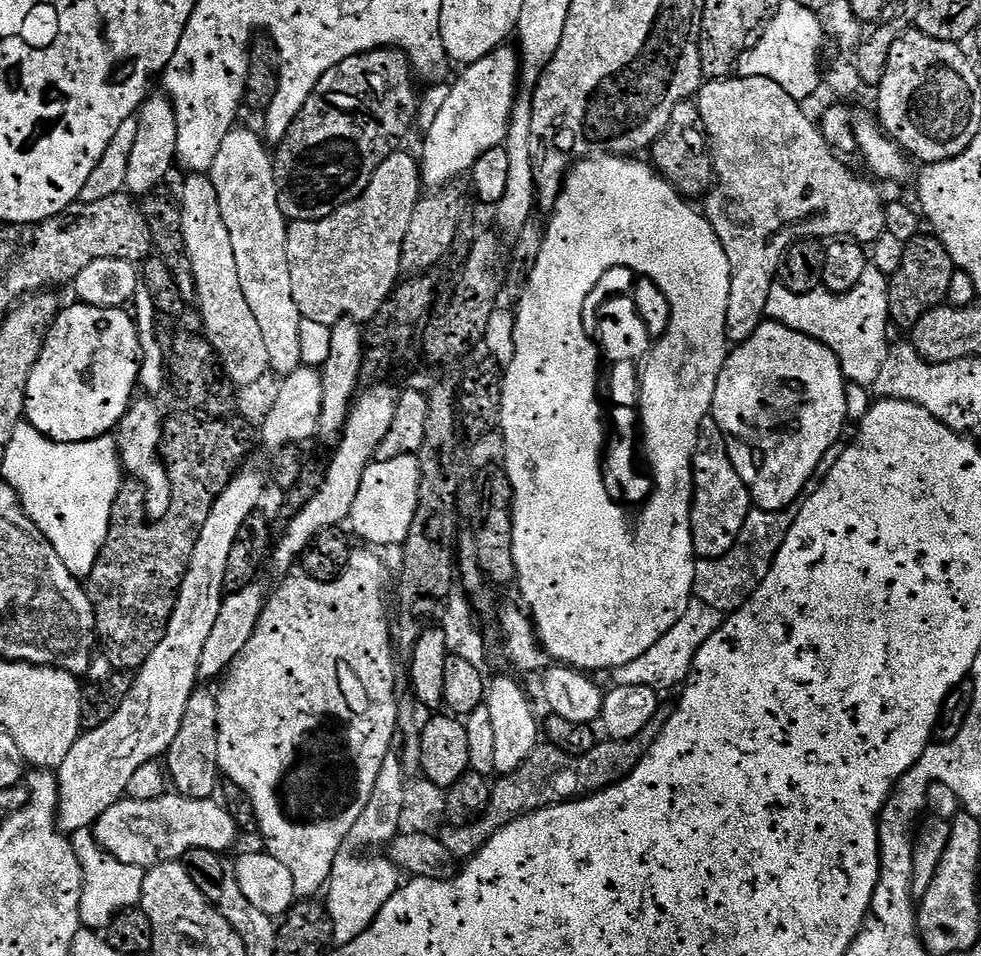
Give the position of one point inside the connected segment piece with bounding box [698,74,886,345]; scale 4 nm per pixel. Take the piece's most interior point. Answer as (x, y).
(776, 181)

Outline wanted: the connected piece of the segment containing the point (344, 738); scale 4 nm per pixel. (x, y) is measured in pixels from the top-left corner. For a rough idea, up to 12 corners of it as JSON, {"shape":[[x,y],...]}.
{"shape":[[388,572],[292,574],[218,688],[219,771],[297,897],[398,736]]}

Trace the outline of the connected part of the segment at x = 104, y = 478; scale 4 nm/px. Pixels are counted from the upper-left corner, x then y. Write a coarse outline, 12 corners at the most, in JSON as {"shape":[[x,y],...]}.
{"shape":[[22,422],[3,483],[77,578],[114,523],[111,435],[77,444]]}

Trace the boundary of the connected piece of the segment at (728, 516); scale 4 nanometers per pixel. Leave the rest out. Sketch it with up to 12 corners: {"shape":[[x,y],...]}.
{"shape":[[714,417],[692,456],[692,545],[734,546],[752,495]]}

